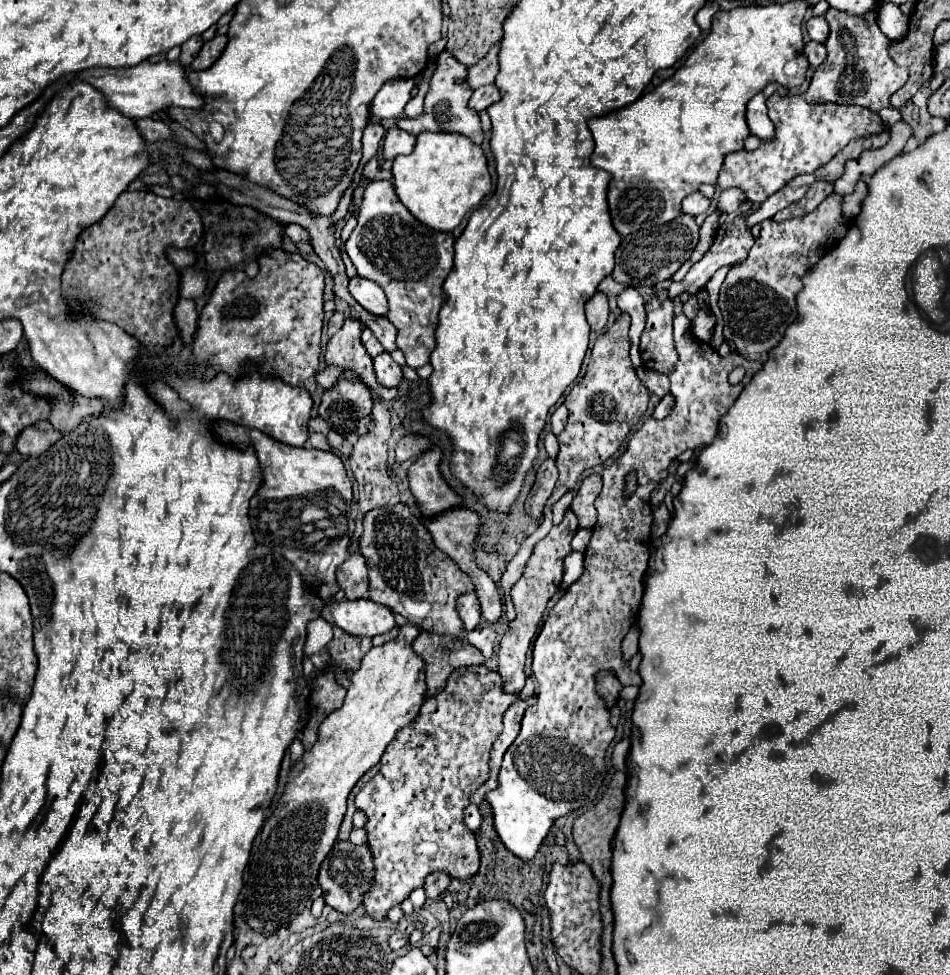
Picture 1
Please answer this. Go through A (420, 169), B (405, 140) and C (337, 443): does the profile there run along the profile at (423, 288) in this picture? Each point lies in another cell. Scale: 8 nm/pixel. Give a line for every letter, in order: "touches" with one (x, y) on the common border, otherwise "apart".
A: touches (412, 213)
B: apart
C: apart

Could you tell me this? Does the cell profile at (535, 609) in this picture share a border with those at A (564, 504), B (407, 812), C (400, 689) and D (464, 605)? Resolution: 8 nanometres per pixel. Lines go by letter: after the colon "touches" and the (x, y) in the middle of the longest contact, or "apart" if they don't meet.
A: touches (563, 516)
B: touches (503, 685)
C: apart
D: apart

